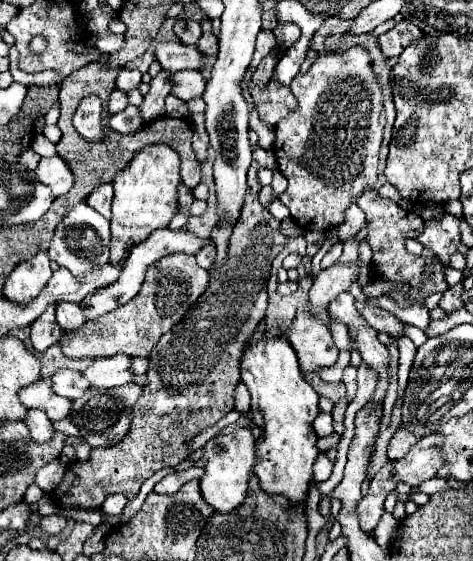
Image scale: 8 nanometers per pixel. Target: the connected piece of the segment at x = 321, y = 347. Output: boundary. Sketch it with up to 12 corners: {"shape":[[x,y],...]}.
{"shape":[[298,310],[286,334],[302,372],[336,362],[330,328]]}

